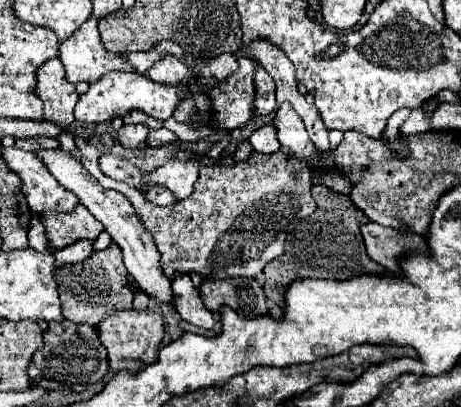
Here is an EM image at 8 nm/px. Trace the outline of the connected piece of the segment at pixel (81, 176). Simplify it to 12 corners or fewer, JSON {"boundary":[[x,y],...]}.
{"boundary":[[38,151],[124,253],[138,287],[170,303],[170,279],[132,203],[66,151]]}

